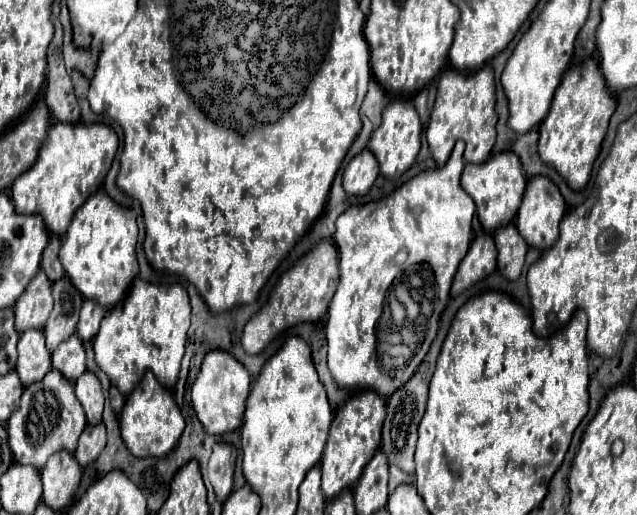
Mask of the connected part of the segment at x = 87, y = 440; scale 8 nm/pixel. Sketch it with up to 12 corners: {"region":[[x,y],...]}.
{"region":[[104,423],[86,425],[74,457],[86,467],[106,447]]}

